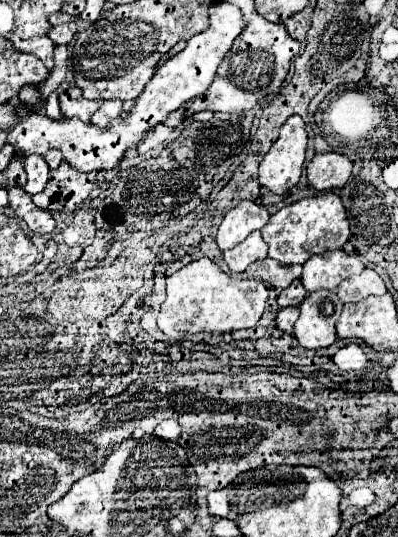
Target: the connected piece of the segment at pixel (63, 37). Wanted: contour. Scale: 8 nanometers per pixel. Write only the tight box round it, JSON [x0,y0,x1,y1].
[49,16,78,44]

